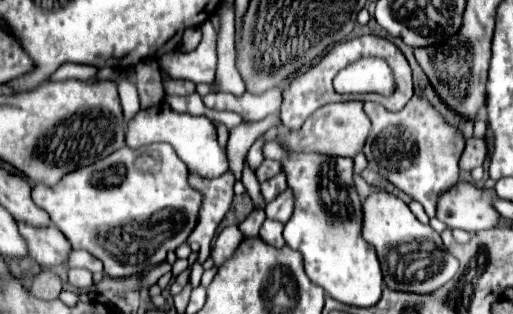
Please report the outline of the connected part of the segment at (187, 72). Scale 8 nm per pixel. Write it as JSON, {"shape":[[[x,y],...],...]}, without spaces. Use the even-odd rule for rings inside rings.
{"shape":[[[206,20],[202,26],[202,42],[192,52],[180,52],[172,50],[164,54],[158,62],[164,74],[172,78],[184,78],[192,80],[194,84],[208,84],[214,82],[214,70],[216,70],[216,30],[210,20]]]}

